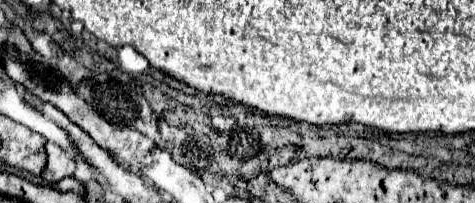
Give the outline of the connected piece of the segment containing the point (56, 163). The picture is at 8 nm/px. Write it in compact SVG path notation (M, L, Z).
M47 142L45 150L47 150L47 166L39 174L41 180L55 182L55 180L73 176L73 172L75 172L75 160L65 150L61 150L55 142Z

